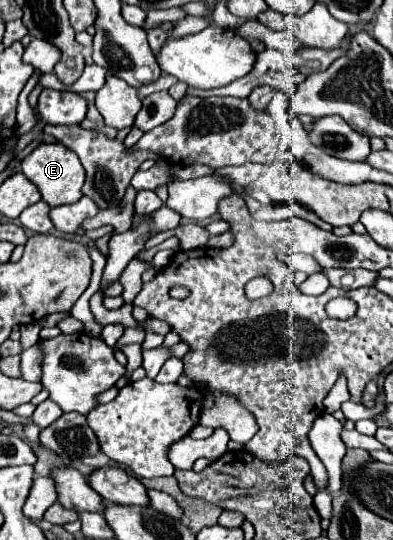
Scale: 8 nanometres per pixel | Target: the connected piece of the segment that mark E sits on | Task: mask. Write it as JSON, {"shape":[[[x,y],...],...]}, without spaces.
{"shape":[[[38,144],[20,164],[20,172],[32,180],[42,194],[42,200],[48,206],[60,206],[60,204],[72,204],[82,198],[82,184],[84,184],[84,168],[78,160],[78,156],[62,146],[62,144]]]}

